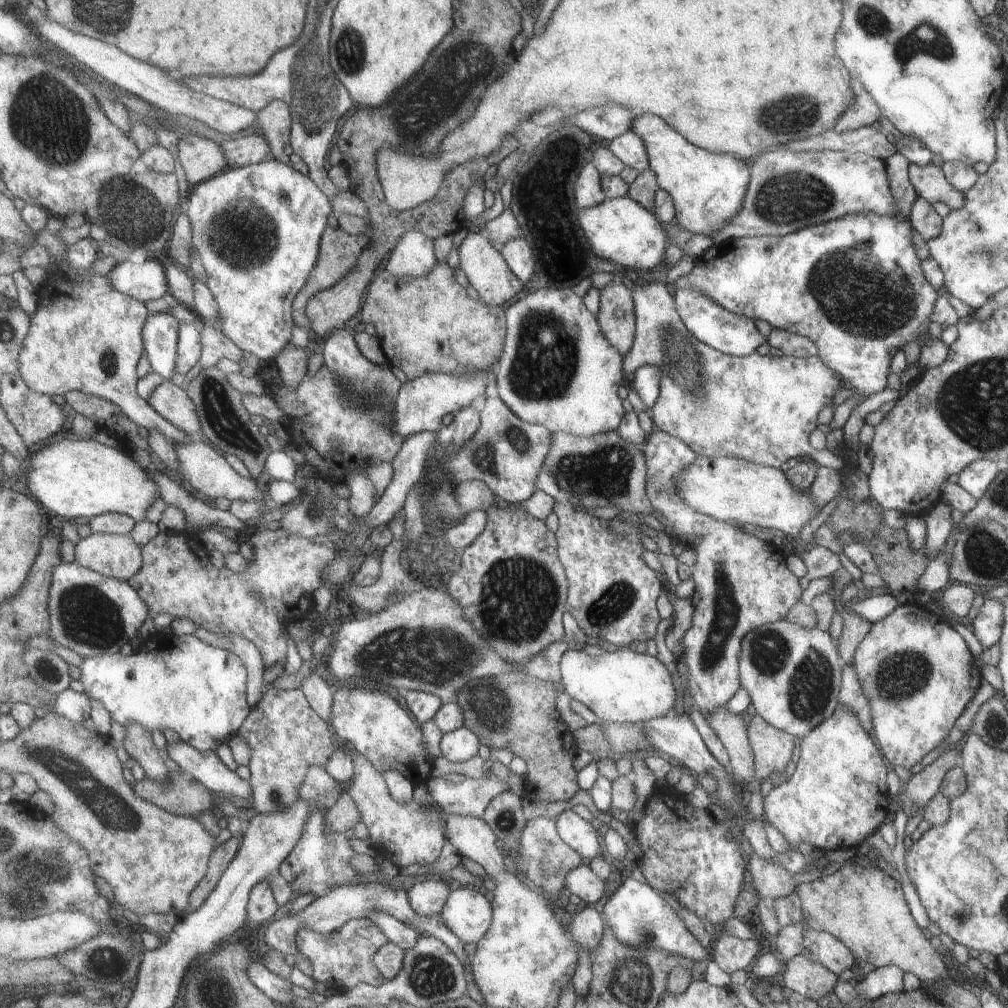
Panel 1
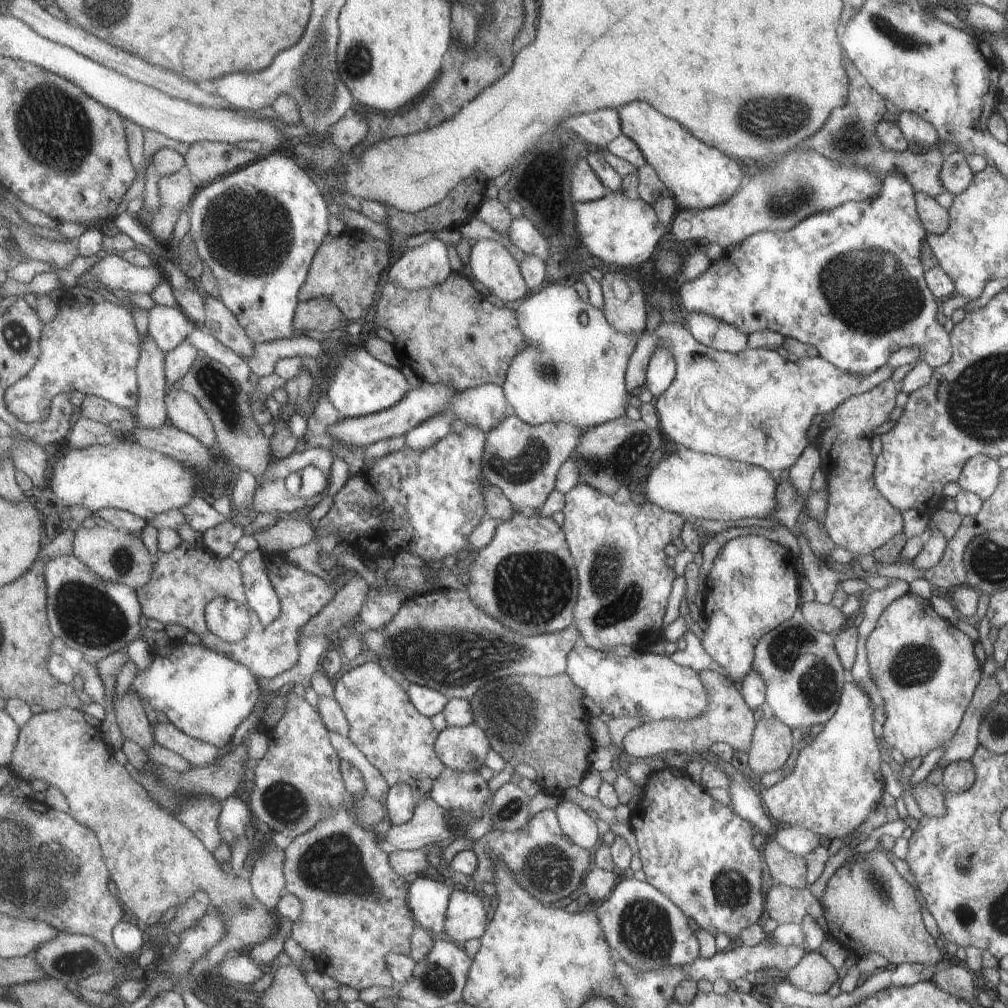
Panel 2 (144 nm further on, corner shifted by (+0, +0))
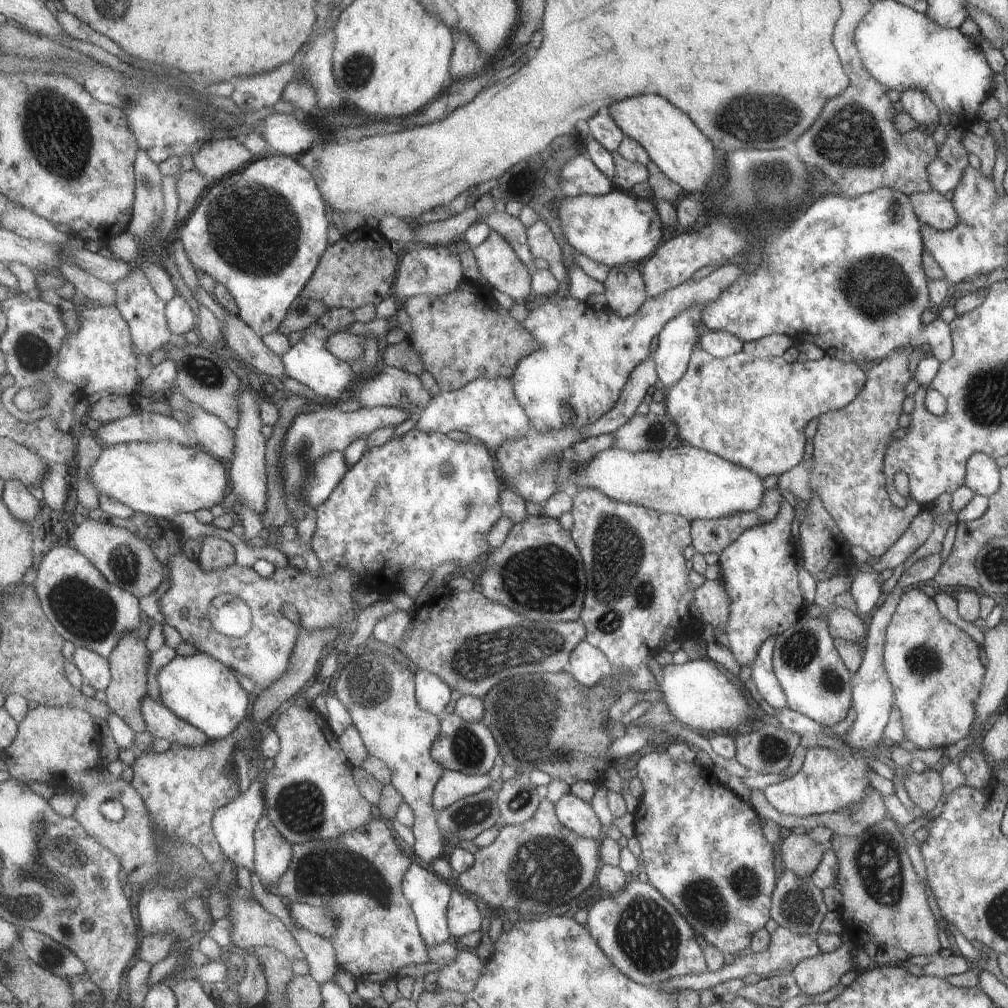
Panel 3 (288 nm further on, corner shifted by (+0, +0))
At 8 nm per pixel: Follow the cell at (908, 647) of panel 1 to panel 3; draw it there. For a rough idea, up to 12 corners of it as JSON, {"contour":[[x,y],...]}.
{"contour":[[919,586],[883,660],[903,738],[947,748],[975,726],[979,646]]}

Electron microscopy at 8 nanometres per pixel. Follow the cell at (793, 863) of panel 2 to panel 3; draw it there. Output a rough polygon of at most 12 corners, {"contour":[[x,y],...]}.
{"contour":[[791,832],[781,842],[785,870],[809,878],[825,848],[807,832]]}

